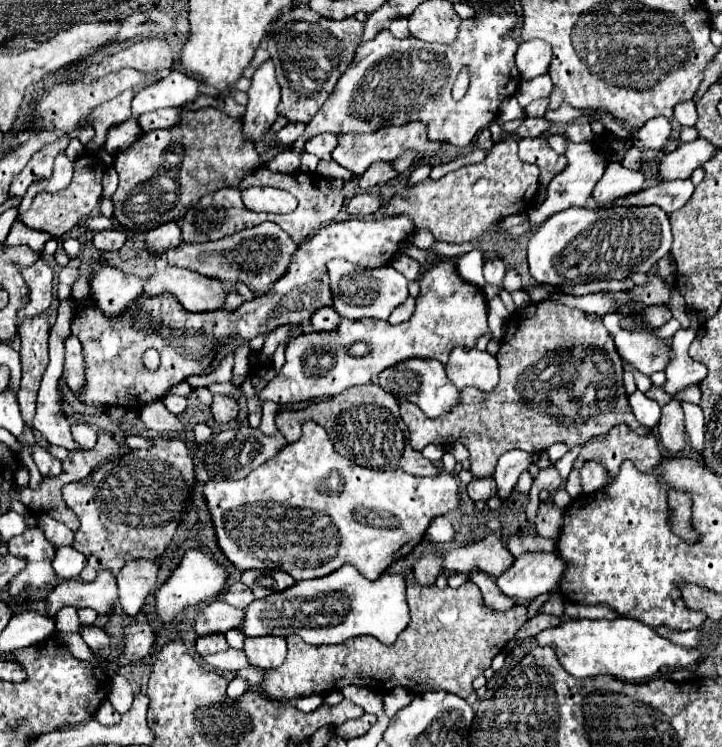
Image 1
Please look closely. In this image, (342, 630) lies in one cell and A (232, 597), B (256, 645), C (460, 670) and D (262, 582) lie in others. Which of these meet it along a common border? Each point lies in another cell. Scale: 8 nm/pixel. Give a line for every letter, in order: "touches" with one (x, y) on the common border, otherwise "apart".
A: touches (249, 604)
B: touches (266, 634)
C: touches (366, 634)
D: touches (276, 592)

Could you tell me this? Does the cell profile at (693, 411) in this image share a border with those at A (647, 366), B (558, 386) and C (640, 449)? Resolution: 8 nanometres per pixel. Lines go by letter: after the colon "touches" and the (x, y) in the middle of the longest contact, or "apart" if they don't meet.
A: apart
B: apart
C: apart

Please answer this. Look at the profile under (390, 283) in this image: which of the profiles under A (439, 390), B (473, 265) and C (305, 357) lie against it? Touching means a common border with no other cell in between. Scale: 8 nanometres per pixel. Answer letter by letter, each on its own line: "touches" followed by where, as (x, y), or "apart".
A: apart
B: apart
C: touches (364, 318)

